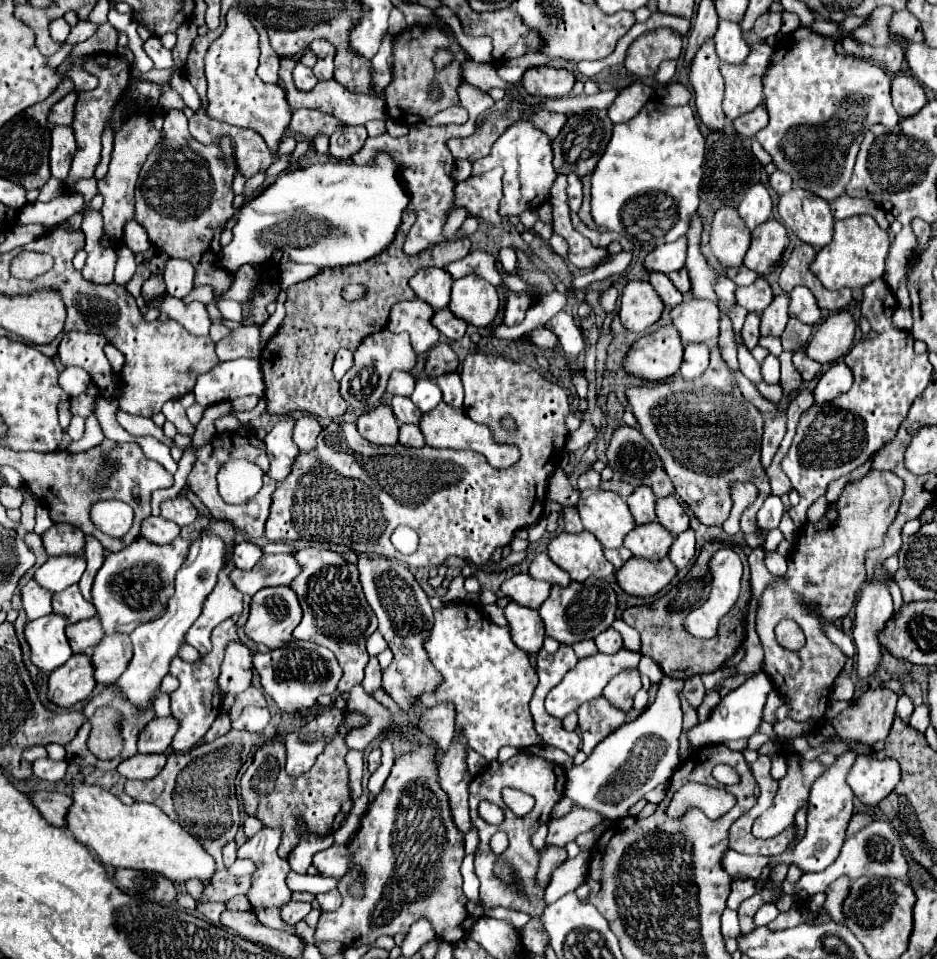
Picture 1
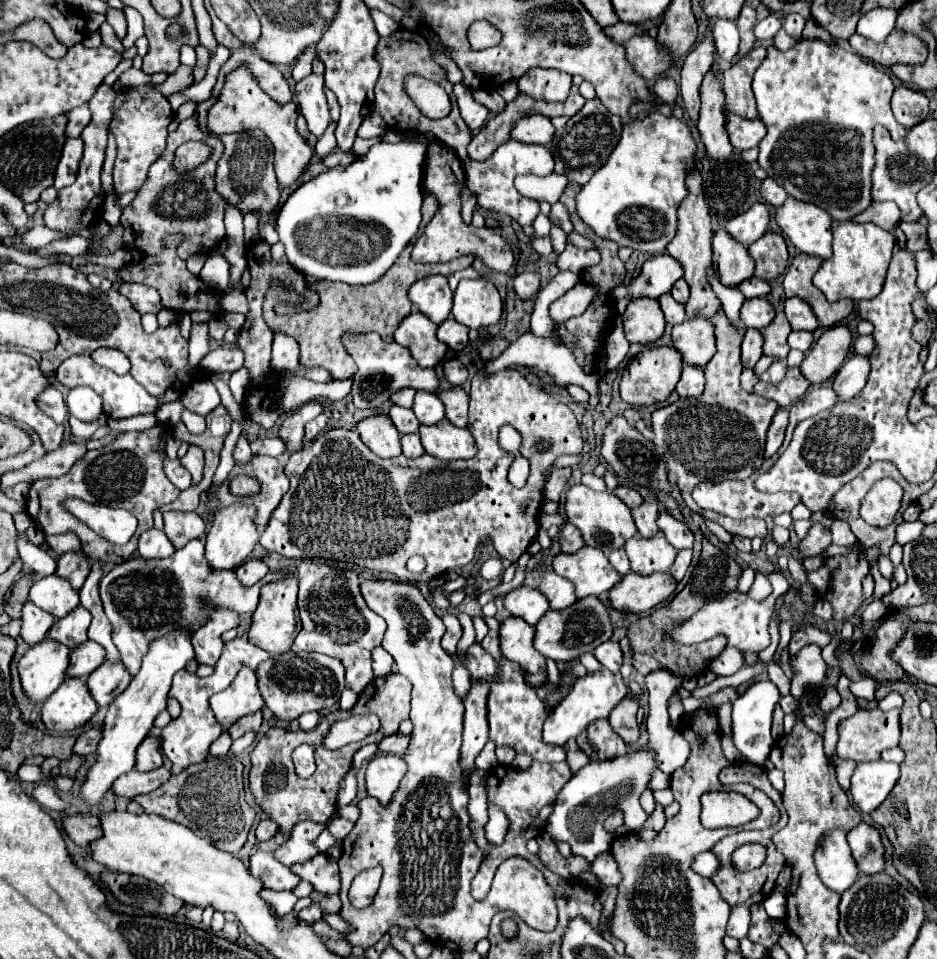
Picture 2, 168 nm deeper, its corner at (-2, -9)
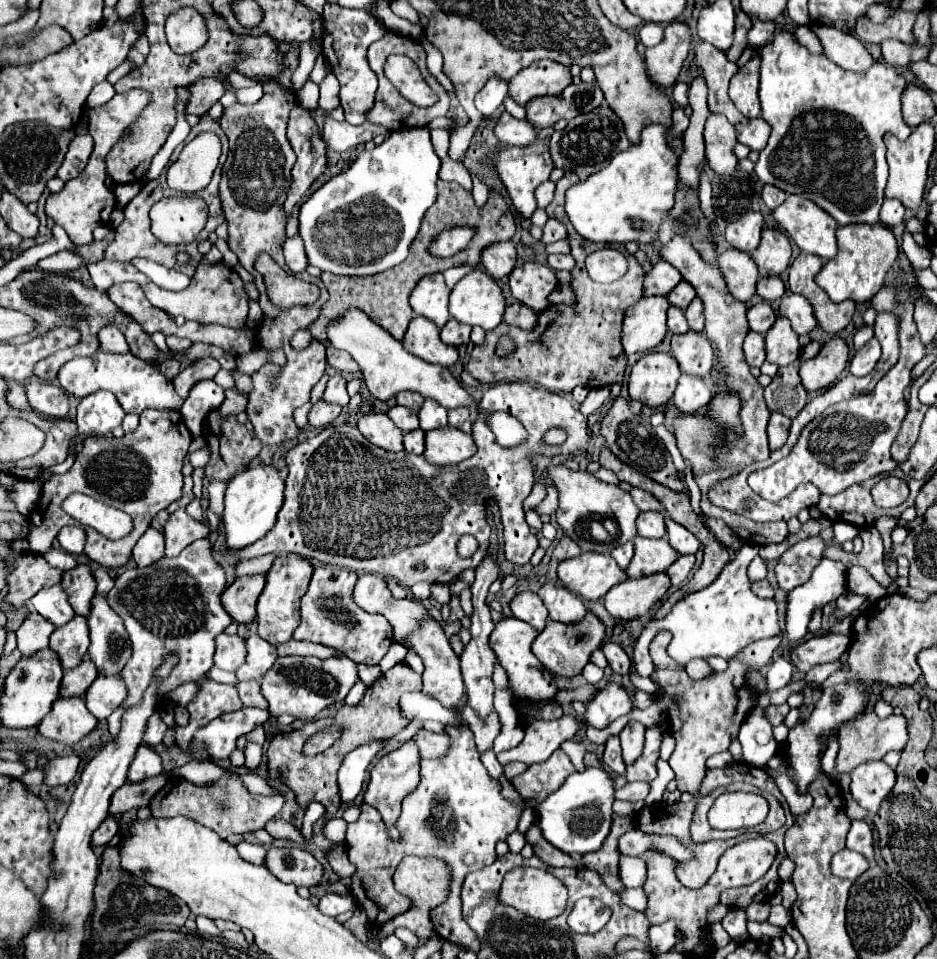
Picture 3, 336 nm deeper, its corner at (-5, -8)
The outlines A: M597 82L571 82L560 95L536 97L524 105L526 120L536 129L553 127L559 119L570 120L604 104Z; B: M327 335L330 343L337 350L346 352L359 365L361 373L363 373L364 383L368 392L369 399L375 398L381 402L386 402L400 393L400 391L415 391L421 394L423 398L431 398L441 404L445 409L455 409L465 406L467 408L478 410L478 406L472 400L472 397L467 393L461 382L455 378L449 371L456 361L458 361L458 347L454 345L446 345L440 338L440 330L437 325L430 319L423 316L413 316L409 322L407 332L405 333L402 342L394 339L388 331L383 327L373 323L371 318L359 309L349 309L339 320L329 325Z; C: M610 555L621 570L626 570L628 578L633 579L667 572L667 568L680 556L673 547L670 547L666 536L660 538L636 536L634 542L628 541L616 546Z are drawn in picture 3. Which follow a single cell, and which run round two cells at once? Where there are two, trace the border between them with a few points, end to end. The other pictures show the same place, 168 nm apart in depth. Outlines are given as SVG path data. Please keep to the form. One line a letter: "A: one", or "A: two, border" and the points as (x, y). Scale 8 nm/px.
A: one
B: two, border (402, 342), (402, 346), (408, 352), (415, 354), (426, 362), (437, 363), (448, 368)
C: two, border (634, 542), (633, 553), (626, 569)

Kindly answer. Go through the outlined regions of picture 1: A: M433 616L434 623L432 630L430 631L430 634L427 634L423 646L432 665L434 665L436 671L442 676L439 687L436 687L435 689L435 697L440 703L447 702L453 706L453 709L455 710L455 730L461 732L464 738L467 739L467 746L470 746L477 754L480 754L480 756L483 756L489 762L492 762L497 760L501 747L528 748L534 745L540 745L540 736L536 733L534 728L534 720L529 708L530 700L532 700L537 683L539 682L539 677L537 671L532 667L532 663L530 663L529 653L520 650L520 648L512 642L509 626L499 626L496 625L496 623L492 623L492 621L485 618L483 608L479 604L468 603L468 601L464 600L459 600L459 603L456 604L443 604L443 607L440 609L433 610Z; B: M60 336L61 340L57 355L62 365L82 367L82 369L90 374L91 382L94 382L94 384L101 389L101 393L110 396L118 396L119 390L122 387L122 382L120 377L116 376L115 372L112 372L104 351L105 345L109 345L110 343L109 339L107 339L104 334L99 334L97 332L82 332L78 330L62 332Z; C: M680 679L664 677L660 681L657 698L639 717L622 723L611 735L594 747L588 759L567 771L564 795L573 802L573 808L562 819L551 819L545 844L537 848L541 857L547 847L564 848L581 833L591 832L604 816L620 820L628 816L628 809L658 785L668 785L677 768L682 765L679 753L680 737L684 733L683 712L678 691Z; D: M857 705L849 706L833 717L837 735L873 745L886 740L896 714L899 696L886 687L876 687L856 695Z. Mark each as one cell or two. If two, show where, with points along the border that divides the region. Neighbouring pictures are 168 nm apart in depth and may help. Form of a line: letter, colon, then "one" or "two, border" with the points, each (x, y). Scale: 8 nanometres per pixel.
A: one
B: one
C: two, border (573, 806), (595, 810), (603, 816)
D: one

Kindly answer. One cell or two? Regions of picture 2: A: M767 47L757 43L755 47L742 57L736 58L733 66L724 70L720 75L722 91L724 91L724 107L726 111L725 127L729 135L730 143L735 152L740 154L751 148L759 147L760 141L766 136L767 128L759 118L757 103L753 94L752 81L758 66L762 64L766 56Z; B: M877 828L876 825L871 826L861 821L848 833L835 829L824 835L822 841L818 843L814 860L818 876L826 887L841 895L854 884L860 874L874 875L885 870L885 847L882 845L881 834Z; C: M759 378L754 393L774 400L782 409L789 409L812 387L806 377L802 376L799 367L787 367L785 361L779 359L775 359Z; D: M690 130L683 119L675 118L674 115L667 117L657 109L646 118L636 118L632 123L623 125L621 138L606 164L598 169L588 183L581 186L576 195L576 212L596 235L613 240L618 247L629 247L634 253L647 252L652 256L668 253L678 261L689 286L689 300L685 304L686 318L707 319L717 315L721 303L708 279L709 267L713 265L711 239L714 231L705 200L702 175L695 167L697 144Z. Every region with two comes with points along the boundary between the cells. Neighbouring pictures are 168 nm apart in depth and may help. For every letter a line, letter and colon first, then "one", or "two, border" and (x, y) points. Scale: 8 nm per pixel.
A: two, border (726, 111), (729, 110), (734, 114), (748, 118), (758, 117)
B: two, border (847, 833), (845, 836), (846, 841), (860, 873)
C: two, border (787, 367), (782, 378), (776, 383), (760, 381)
D: two, border (694, 167), (685, 176), (686, 192), (676, 210), (677, 230), (665, 246), (665, 252)

